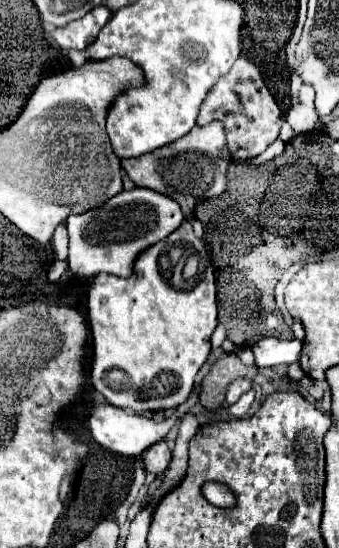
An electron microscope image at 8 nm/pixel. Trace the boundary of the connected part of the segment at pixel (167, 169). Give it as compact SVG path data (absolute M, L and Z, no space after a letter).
M210 122L206 126L194 126L192 132L188 132L188 136L182 136L180 140L164 148L158 148L156 152L144 154L140 158L122 160L122 168L136 186L156 190L176 200L184 216L190 218L198 202L204 202L206 198L218 196L226 190L226 168L230 164L230 156L228 150L224 150L224 146L226 138L222 124Z

